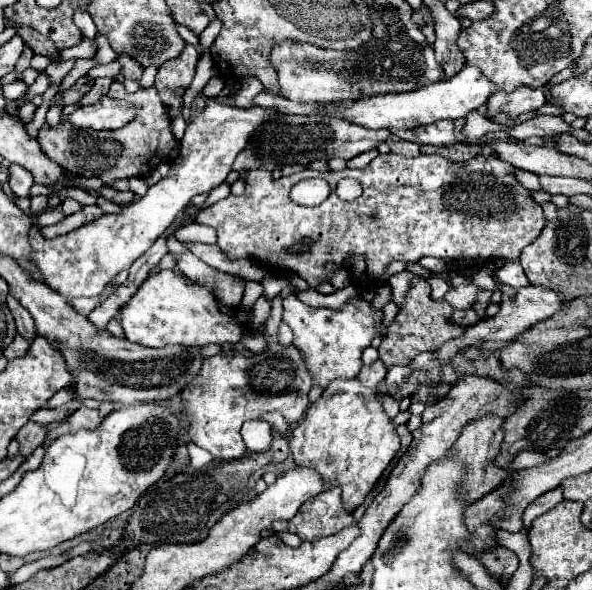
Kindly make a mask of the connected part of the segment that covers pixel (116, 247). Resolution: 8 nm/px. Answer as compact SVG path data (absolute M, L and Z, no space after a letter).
M208 101L206 109L200 113L192 111L194 121L186 127L186 135L180 141L182 147L178 159L170 163L168 175L152 185L144 197L128 203L120 213L104 213L100 219L84 223L82 227L54 239L44 239L40 227L32 225L28 231L28 259L36 265L44 283L58 291L68 303L78 297L100 295L122 269L128 269L144 251L148 251L148 247L152 247L194 195L208 193L224 183L226 175L232 171L236 155L246 147L254 131L280 115L284 115L280 109L236 109L218 101Z

